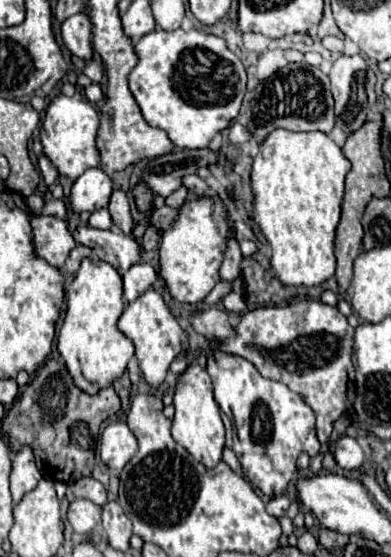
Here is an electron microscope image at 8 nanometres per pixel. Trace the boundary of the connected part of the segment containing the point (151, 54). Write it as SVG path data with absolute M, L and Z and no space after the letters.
M153 29L135 43L139 57L129 73L129 89L151 127L163 129L181 149L203 149L237 117L246 92L247 73L221 37L197 29Z

